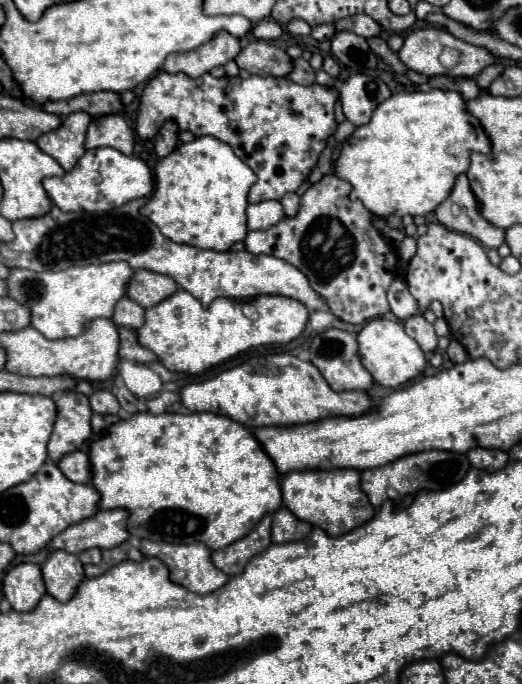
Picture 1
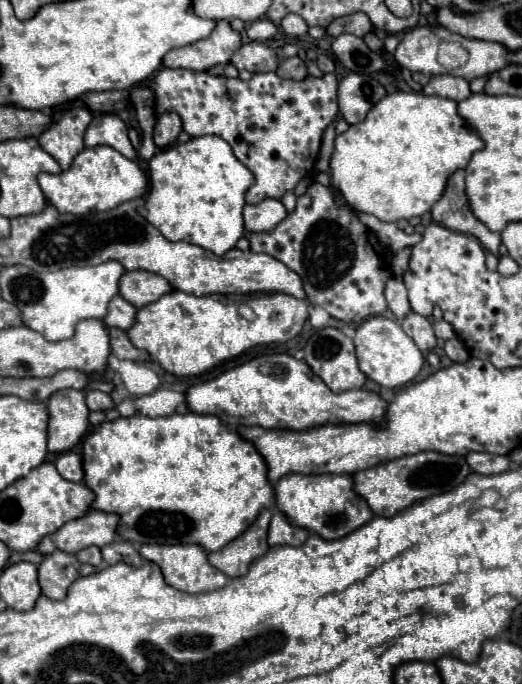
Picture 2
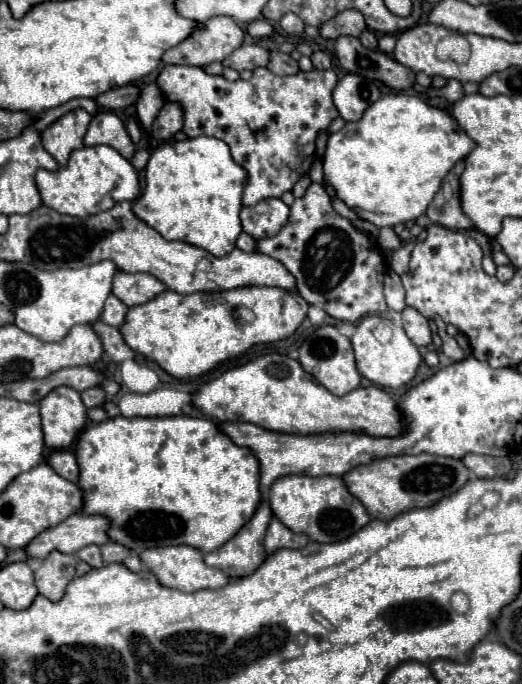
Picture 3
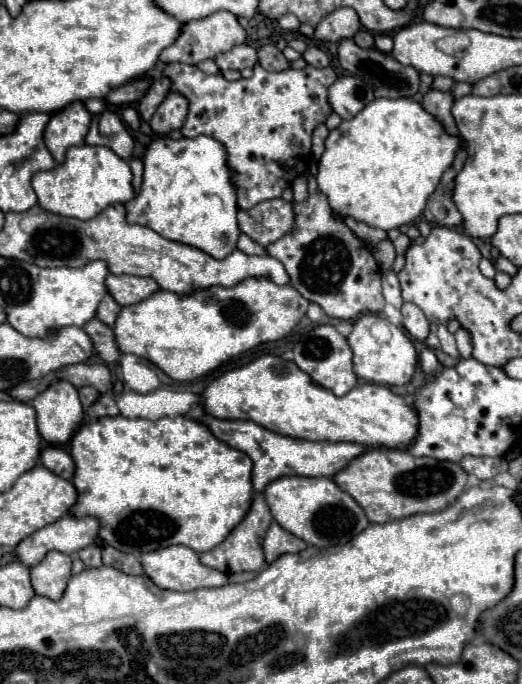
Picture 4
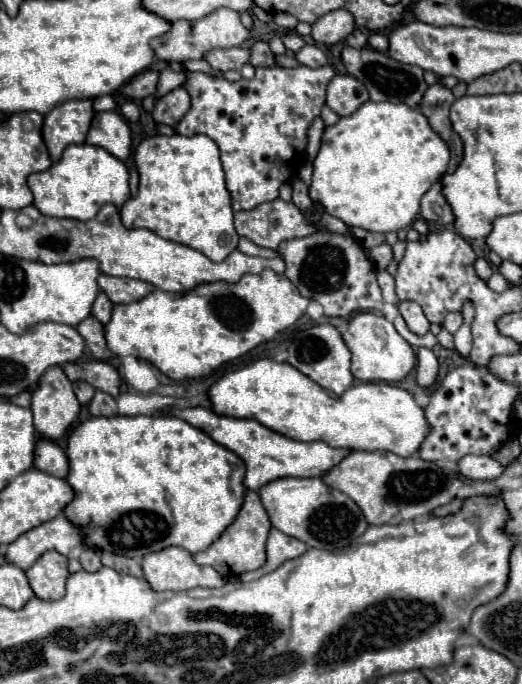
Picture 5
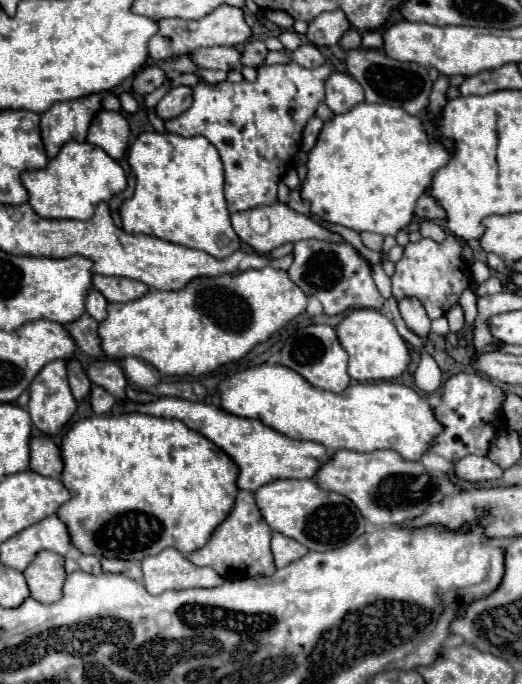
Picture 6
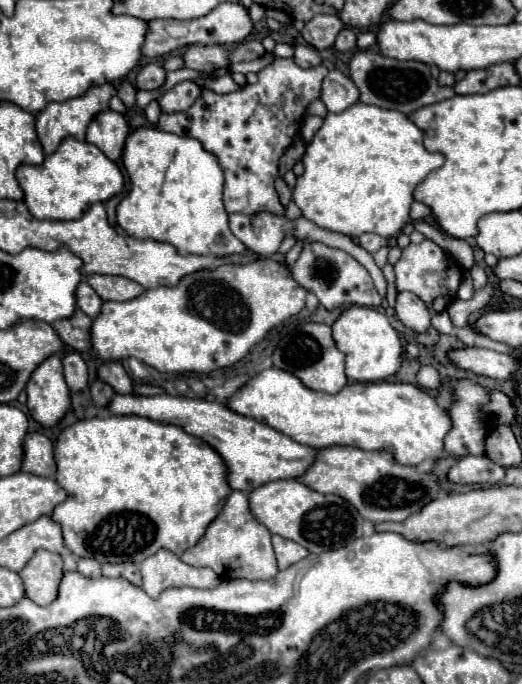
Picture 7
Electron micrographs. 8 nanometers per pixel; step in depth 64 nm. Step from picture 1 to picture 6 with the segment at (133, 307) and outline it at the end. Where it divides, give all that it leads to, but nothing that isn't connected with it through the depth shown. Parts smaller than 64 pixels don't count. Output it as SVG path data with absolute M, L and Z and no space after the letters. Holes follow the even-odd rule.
M92 290L92 294L88 294L86 312L88 312L92 318L96 318L98 322L102 322L102 320L108 316L106 306L108 306L108 302L106 302L106 298L104 298L98 290Z

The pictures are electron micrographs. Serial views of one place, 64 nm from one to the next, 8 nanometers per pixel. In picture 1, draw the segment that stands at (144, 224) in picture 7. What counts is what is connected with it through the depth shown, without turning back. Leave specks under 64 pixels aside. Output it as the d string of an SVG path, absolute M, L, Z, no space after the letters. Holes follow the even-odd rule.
M200 136L180 144L170 156L156 162L156 190L140 212L172 242L222 252L246 238L248 190L254 182L252 168L228 144L212 136Z

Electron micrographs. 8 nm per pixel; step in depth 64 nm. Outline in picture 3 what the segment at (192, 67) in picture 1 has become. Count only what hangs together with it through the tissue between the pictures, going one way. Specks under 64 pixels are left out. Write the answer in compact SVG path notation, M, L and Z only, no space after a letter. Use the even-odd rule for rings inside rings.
M210 18L204 22L204 30L196 30L196 34L180 42L180 46L166 50L162 62L204 68L212 62L222 62L242 44L242 40L244 32L232 18Z

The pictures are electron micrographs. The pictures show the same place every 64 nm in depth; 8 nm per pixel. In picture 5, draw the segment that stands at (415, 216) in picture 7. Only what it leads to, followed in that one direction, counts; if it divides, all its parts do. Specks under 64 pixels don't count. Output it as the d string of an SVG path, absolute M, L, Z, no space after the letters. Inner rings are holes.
M436 182L422 198L422 208L420 208L420 216L428 222L428 224L440 224L440 226L448 226L454 222L454 214L452 208L448 206L444 194L442 194L442 184Z

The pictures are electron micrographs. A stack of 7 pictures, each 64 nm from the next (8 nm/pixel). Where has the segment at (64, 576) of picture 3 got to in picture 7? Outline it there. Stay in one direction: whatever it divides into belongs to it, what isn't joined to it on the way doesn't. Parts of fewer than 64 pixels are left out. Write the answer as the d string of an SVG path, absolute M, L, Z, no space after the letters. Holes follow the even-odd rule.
M38 550L20 572L20 578L24 578L26 586L26 596L40 606L48 606L58 598L62 576L62 558L48 550Z

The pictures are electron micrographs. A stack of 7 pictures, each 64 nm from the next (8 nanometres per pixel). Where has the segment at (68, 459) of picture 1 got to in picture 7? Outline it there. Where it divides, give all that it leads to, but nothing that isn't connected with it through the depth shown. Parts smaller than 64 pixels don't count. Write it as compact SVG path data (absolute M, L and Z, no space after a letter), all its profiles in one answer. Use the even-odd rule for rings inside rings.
M40 432L26 434L22 470L30 472L30 474L36 474L36 476L46 476L46 478L56 476L54 444L48 436L44 436Z

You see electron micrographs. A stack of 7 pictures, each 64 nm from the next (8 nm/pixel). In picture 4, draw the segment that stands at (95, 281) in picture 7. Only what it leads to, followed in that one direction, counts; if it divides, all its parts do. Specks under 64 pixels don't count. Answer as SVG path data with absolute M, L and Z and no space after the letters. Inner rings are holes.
M128 274L108 276L108 292L112 294L112 298L116 298L116 302L120 302L120 306L138 304L158 290L160 286L152 278L140 278L140 276L128 276Z

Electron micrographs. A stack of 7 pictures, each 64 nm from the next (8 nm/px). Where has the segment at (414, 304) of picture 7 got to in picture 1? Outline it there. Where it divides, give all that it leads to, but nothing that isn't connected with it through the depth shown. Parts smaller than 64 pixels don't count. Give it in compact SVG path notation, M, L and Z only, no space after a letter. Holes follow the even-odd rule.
M422 314L408 318L404 322L404 328L406 328L406 334L412 336L426 354L432 354L432 350L438 348L438 336L434 332L434 326L430 322L426 322Z

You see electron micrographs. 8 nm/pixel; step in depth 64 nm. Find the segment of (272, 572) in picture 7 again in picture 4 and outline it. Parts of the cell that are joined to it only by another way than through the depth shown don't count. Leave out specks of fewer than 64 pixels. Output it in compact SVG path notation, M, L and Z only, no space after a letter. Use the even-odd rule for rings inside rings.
M256 492L248 516L230 532L230 536L222 544L218 544L216 548L212 548L208 552L202 552L200 562L204 562L206 566L212 566L212 568L216 568L216 570L220 570L224 574L260 572L264 568L264 564L266 564L264 550L262 550L262 540L264 540L264 534L266 534L270 524L272 524L272 514L270 514L270 508L268 508L268 504L264 500L264 494Z

